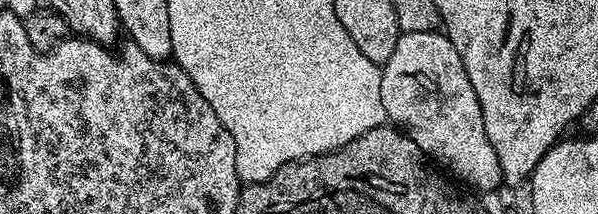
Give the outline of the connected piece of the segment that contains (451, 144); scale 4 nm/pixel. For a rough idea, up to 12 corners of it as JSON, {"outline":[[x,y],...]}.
{"outline":[[439,30],[381,67],[388,121],[479,194],[503,184],[481,102]]}

